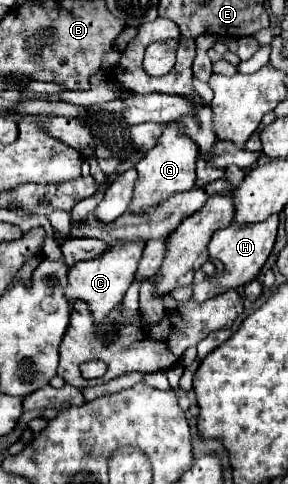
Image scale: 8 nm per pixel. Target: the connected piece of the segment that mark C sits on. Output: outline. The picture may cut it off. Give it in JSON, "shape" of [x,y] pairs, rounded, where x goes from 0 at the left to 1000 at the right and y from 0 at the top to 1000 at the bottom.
{"shape":[[[451,498],[438,506],[389,506],[389,514],[368,519],[361,527],[313,539],[278,539],[264,543],[264,552],[243,552],[236,589],[222,601],[236,614],[236,626],[257,626],[264,618],[292,622],[306,638],[319,638],[326,663],[347,667],[431,618],[431,605],[465,581],[465,560],[493,531],[493,514],[500,514],[493,498]]]}

